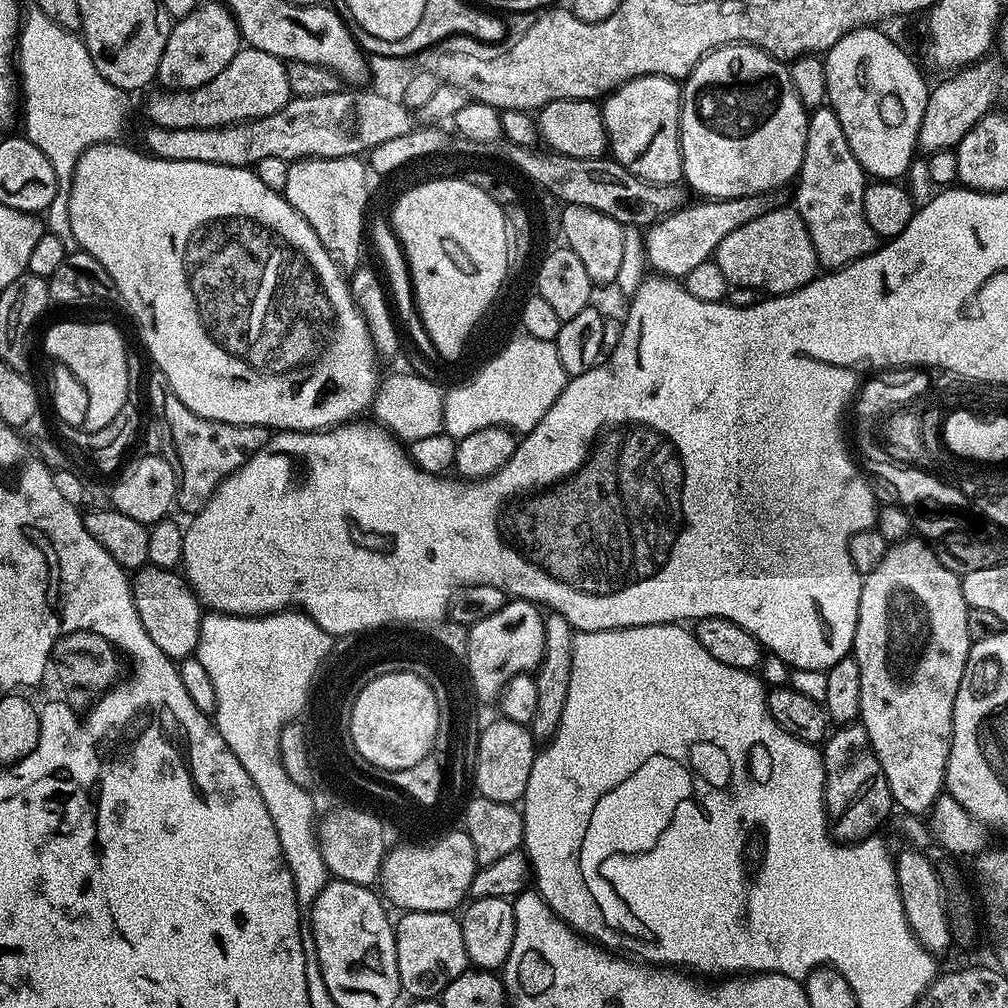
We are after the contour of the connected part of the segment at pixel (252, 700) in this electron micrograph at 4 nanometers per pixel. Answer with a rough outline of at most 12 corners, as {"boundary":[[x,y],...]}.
{"boundary":[[303,610],[200,617],[215,726],[282,842],[302,910],[330,873],[280,731],[334,638]]}

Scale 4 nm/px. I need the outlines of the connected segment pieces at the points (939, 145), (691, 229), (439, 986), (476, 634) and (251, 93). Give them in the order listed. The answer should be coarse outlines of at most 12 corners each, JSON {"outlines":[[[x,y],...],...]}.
{"outlines":[[[977,62],[928,93],[916,139],[955,149],[993,111],[1004,76]],[[777,190],[705,199],[644,232],[647,267],[683,278],[726,234],[785,207]],[[451,911],[395,921],[398,978],[413,1001],[469,971]],[[512,598],[468,628],[468,674],[481,701],[537,671],[545,613]],[[247,46],[206,86],[156,90],[157,128],[224,128],[293,99],[287,63]]]}

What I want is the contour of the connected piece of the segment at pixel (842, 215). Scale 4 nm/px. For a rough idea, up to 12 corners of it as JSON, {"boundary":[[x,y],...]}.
{"boundary":[[831,106],[811,109],[794,207],[820,268],[875,252],[858,158]]}

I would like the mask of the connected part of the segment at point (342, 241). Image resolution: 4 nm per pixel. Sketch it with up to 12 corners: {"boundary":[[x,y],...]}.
{"boundary":[[293,160],[283,195],[340,271],[361,267],[369,169]]}

